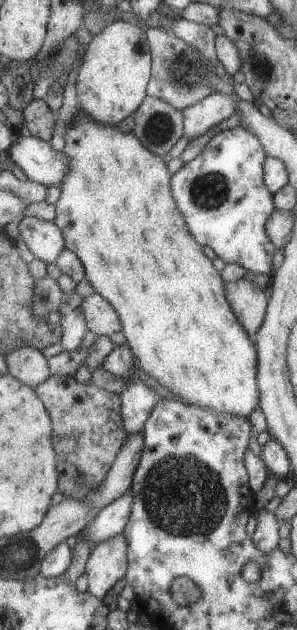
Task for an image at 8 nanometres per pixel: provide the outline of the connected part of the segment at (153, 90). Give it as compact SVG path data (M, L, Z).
M147 28L145 31L152 56L152 78L147 86L148 95L164 100L172 108L183 111L186 107L214 94L208 76L209 65L194 46L163 28Z

